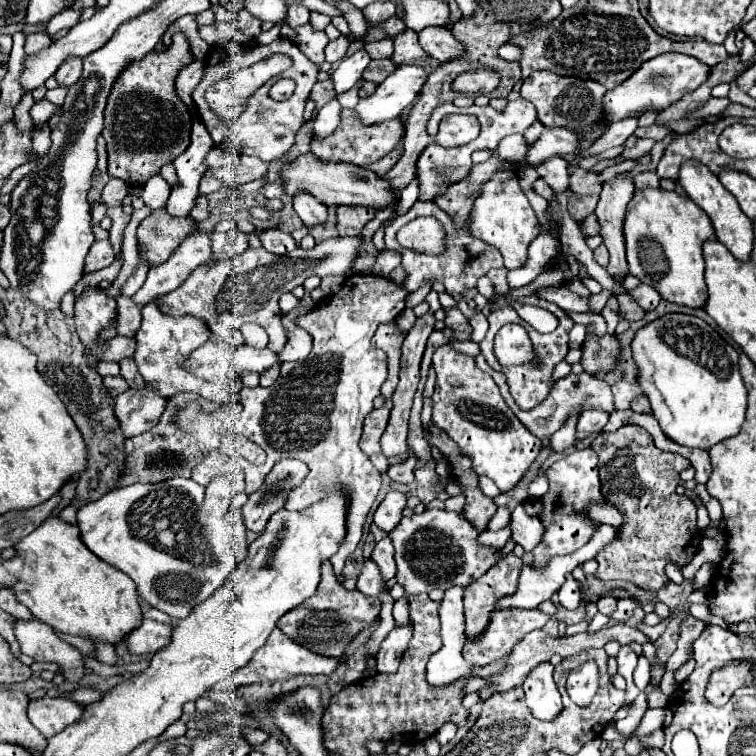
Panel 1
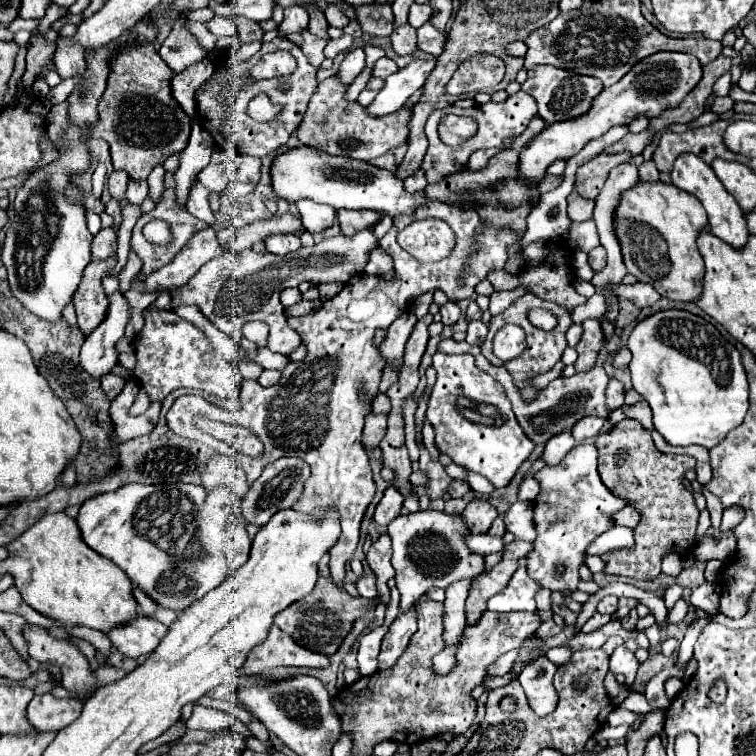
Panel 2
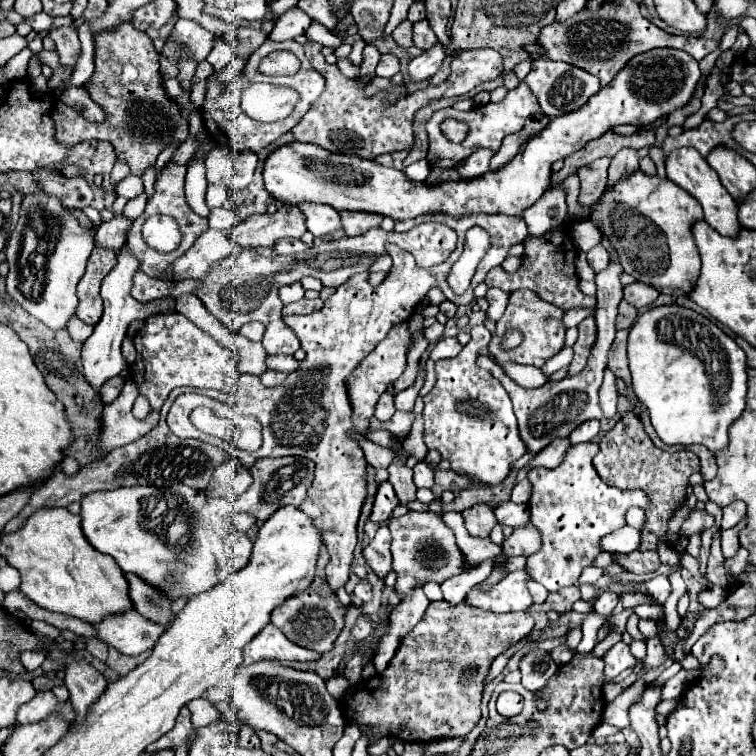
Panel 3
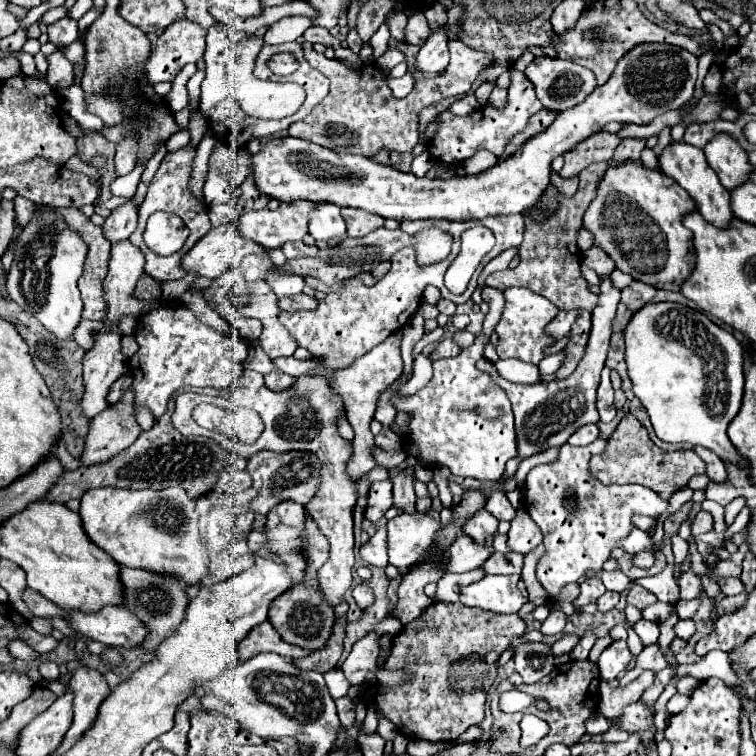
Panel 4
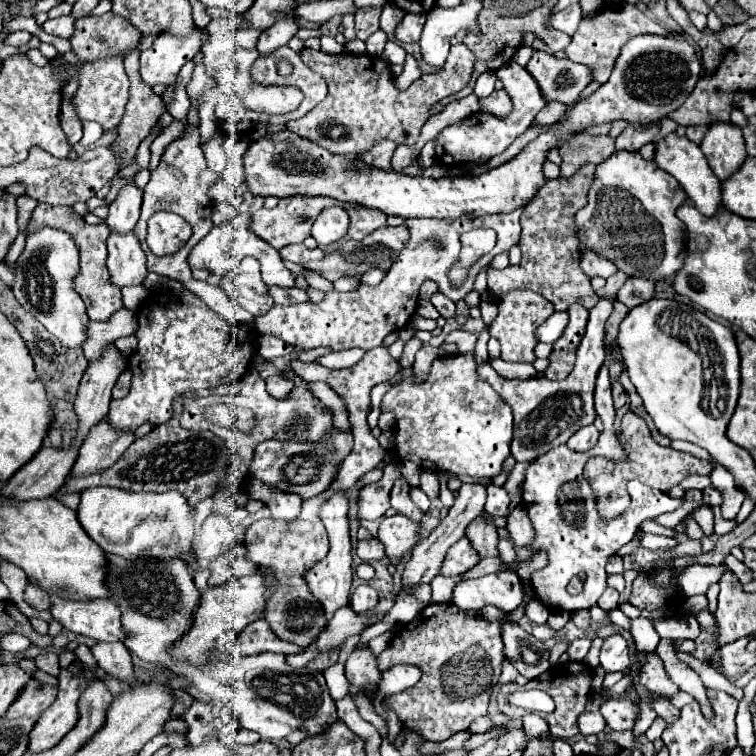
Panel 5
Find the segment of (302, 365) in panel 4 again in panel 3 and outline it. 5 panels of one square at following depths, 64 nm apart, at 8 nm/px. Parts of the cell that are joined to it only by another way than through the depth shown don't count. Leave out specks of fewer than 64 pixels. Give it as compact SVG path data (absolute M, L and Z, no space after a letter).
M268 354L266 356L266 366L270 370L278 370L278 372L292 372L294 368L298 368L298 362L294 356L284 356L284 354Z

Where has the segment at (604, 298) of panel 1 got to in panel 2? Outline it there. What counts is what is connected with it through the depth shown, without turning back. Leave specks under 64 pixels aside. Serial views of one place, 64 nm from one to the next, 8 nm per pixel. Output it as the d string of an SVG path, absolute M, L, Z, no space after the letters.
M594 294L586 300L586 304L578 306L572 310L572 320L576 324L582 324L586 318L598 318L602 316L606 310L606 302L604 302L604 296L602 294Z

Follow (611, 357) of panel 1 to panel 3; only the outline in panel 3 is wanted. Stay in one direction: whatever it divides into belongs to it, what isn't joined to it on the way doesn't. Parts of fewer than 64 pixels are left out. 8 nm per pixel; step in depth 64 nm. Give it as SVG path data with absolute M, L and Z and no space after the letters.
M586 318L578 324L580 336L574 344L574 360L570 364L570 374L580 374L588 362L590 350L596 342L596 320L594 318Z

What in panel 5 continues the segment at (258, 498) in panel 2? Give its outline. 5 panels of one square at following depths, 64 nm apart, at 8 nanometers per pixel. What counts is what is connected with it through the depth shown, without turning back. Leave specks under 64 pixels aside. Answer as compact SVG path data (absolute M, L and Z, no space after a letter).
M334 430L330 436L330 442L328 442L328 446L334 452L330 452L326 444L280 442L280 440L262 442L254 450L250 474L268 486L274 486L278 492L292 492L292 494L298 494L302 500L314 498L314 496L322 494L330 486L330 482L334 480L342 460L350 454L350 440L352 440L350 434Z

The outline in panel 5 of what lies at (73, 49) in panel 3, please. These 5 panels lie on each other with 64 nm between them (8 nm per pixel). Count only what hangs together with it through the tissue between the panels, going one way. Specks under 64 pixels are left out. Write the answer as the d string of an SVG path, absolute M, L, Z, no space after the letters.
M60 16L60 18L54 18L54 20L46 20L44 30L48 34L54 34L54 36L70 40L72 34L74 34L74 18L72 16Z

